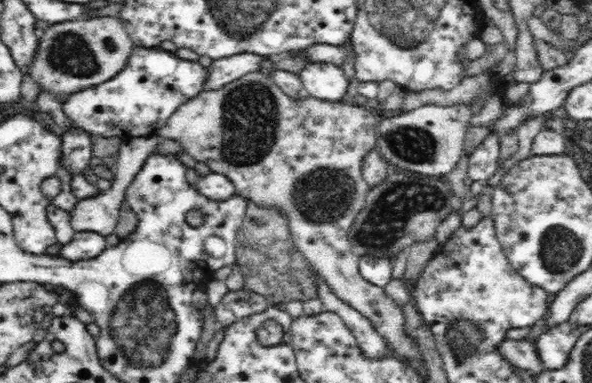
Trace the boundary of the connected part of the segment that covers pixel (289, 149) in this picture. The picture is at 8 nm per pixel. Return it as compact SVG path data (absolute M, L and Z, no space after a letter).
M260 70L245 73L242 77L216 89L202 89L184 101L170 116L164 127L156 131L162 139L179 141L184 151L202 161L212 173L228 177L237 195L254 201L260 207L275 207L290 220L293 237L300 253L312 262L318 276L322 277L333 295L352 311L362 314L385 339L395 357L408 366L424 364L423 353L416 337L404 329L403 309L384 288L362 277L358 269L359 256L352 250L348 233L358 213L365 207L370 187L362 176L364 156L377 145L376 117L369 107L354 107L354 102L332 103L312 97L297 99L288 96Z

